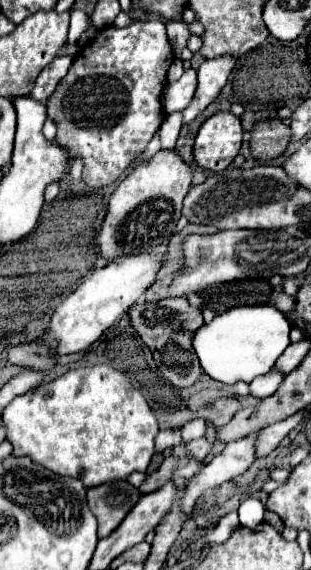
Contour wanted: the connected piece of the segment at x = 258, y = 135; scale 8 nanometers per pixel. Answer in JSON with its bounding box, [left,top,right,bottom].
[250,119,290,161]

